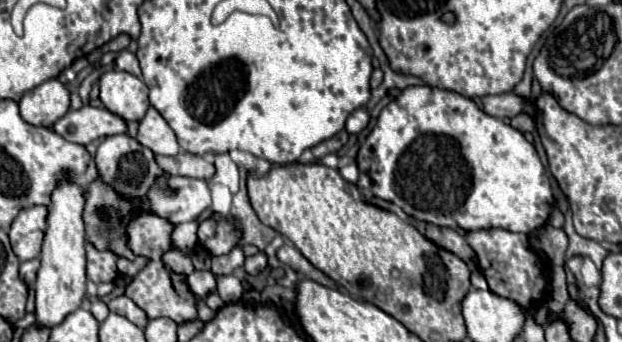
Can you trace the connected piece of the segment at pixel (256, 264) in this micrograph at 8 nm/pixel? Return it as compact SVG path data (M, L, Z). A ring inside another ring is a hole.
M257 253L257 255L245 259L245 271L247 271L249 275L257 275L257 273L261 273L265 267L267 267L267 259L265 259L263 253Z

